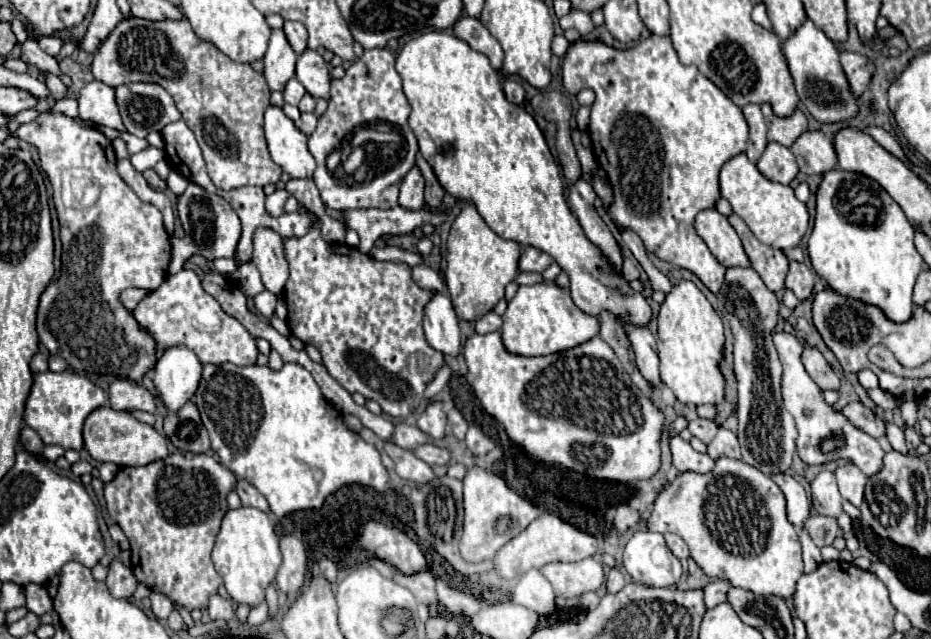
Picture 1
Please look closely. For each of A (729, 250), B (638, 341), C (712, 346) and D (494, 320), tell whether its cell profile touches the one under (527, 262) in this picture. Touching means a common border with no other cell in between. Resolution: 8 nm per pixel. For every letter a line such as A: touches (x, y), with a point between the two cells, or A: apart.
A: apart
B: apart
C: apart
D: apart

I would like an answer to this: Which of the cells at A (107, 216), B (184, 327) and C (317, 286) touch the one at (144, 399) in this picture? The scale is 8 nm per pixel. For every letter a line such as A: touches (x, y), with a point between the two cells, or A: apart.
A: touches (129, 378)
B: apart
C: apart

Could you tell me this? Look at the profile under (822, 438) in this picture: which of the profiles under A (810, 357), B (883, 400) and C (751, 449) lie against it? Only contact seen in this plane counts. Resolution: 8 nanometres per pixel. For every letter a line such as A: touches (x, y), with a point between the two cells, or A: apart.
A: touches (807, 372)
B: apart
C: touches (780, 390)

